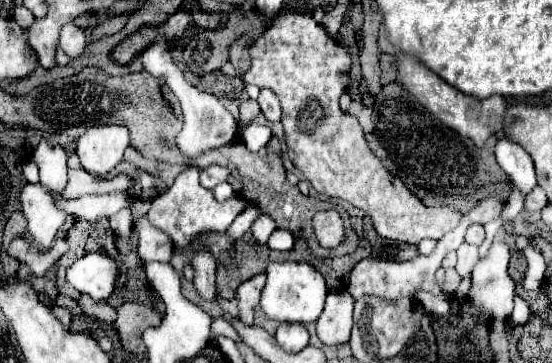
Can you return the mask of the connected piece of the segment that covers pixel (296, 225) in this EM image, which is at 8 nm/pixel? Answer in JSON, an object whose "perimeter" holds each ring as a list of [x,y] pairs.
{"perimeter":[[[224,146],[212,152],[206,152],[204,156],[198,156],[194,160],[194,164],[198,168],[208,168],[208,166],[222,166],[230,170],[230,178],[228,184],[236,190],[236,194],[242,194],[242,200],[248,200],[252,204],[256,204],[262,212],[266,212],[268,216],[272,216],[272,220],[276,222],[278,228],[290,230],[296,238],[306,238],[312,240],[314,232],[312,232],[312,216],[318,210],[328,210],[334,208],[334,204],[330,202],[322,202],[310,196],[300,194],[298,186],[292,186],[286,182],[284,178],[284,166],[282,160],[276,152],[270,152],[268,148],[260,150],[260,152],[250,152],[246,146]]]}

